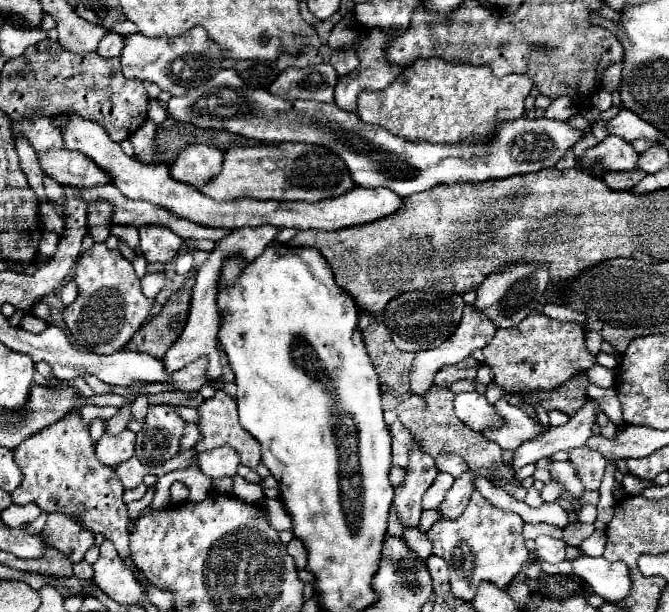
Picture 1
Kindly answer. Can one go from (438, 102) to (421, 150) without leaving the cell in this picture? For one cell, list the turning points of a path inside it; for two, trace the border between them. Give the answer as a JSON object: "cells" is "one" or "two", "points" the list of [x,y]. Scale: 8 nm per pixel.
{"cells":"two","points":[[373,124],[382,125],[387,131],[399,135],[399,137],[407,138],[409,141],[455,144],[473,135],[483,139]]}

